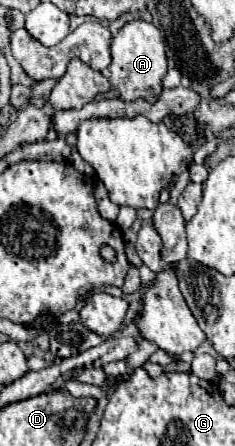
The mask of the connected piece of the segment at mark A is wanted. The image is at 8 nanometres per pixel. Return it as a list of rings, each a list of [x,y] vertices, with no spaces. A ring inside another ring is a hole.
[[[129,21],[111,43],[111,65],[109,65],[109,83],[119,91],[123,101],[145,99],[155,103],[161,95],[161,81],[167,73],[167,57],[165,57],[165,41],[161,31],[147,21]]]

